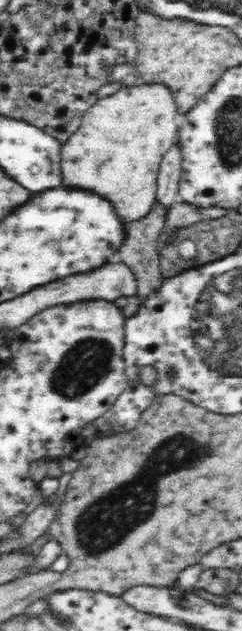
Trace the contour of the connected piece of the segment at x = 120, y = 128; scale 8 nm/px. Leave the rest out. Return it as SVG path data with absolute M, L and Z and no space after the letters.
M163 82L124 85L114 94L99 98L81 119L82 122L76 133L63 144L60 164L64 184L80 186L104 194L114 202L116 210L120 210L120 216L126 222L146 215L151 202L157 196L162 157L171 142L178 138L180 130L181 119L170 87Z

